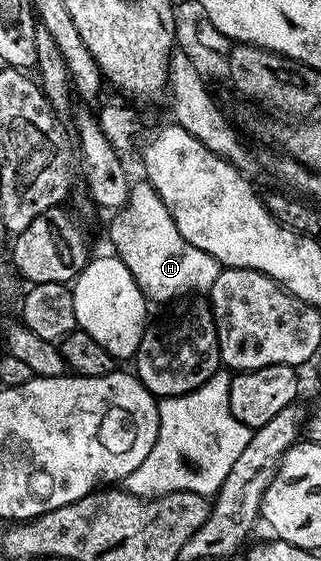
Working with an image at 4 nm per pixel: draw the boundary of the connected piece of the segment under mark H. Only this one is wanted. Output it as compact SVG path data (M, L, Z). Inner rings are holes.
M147 179L138 180L131 183L127 204L113 213L108 228L115 255L130 269L145 299L151 303L166 302L192 288L198 292L211 291L222 269L220 263L182 236L157 190Z

